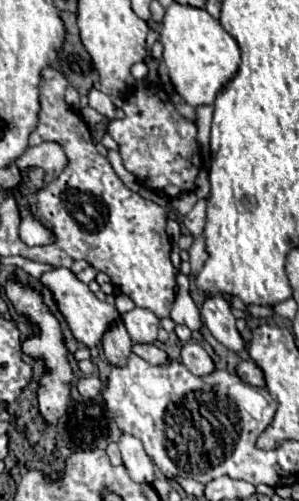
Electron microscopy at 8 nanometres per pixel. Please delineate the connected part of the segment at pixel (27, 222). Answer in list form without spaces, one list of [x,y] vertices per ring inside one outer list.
[[[18,205],[18,211],[20,211],[20,229],[18,229],[18,235],[20,239],[28,245],[28,247],[34,247],[34,245],[48,245],[54,241],[54,235],[48,227],[44,227],[38,219],[32,217],[32,213],[28,211],[28,207],[24,205]]]

